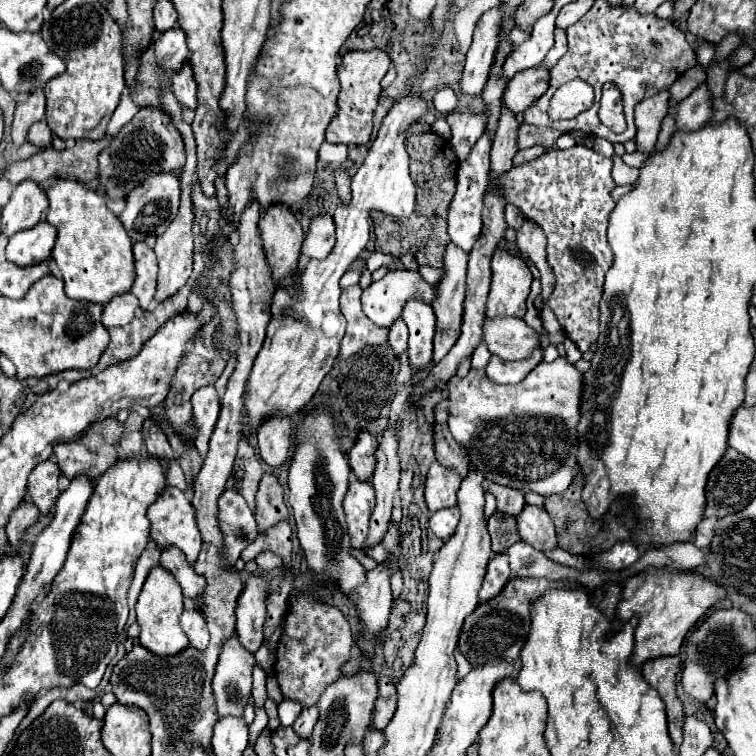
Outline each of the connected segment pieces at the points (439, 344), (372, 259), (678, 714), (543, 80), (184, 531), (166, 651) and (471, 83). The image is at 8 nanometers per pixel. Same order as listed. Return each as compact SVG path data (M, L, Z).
M454 243L446 245L444 253L444 275L440 283L436 285L436 301L432 303L436 313L436 335L434 335L434 353L432 353L432 365L436 365L458 341L460 337L460 325L462 325L462 313L464 313L464 297L466 297L466 267L468 267L468 251L458 249Z
M374 251L374 253L370 253L370 257L366 259L366 269L368 269L368 271L376 271L378 267L390 265L392 261L394 261L394 257L384 255L384 253L380 253L380 251Z
M658 657L656 661L648 661L648 665L642 665L642 677L648 681L650 687L654 687L664 705L668 715L668 731L672 737L674 747L678 749L682 745L682 701L676 695L676 673L680 671L680 657Z
M542 65L516 73L506 85L502 103L512 113L522 113L524 109L532 107L532 103L544 93L548 85L548 77L550 77L550 71Z
M166 487L158 499L148 507L148 519L150 519L150 539L156 543L158 549L166 549L166 547L178 547L188 563L192 565L200 553L202 541L200 541L200 531L196 529L196 517L194 517L194 509L192 503L184 497L184 493L176 487Z
M154 567L144 583L144 589L136 603L136 621L140 625L140 637L138 643L146 647L150 653L158 657L172 657L188 647L188 639L184 637L184 631L178 625L178 617L182 613L182 597L180 597L180 585L172 581L172 575L162 569Z
M500 7L486 11L474 29L474 41L466 53L466 65L462 71L462 79L458 81L462 95L474 97L482 93L488 81L488 69L492 67L496 55L496 45L500 41L498 29L500 29Z

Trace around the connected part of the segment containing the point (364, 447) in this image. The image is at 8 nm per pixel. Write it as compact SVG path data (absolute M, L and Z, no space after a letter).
M360 433L356 445L350 449L348 453L348 461L350 461L350 469L354 471L354 475L360 481L370 481L372 473L374 473L374 465L376 465L376 441L370 433Z

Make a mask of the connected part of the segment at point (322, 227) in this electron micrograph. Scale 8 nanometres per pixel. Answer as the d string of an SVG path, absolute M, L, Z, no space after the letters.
M330 215L326 217L314 217L310 223L310 231L306 233L306 239L302 243L302 253L310 259L326 259L328 253L336 245L336 233L334 233L334 221Z

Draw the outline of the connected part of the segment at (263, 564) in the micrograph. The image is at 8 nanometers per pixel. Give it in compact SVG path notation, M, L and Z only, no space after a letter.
M270 551L260 553L255 561L261 571L270 571L282 566L281 558Z

